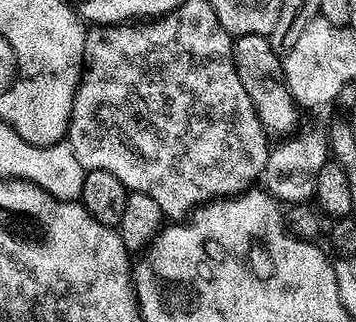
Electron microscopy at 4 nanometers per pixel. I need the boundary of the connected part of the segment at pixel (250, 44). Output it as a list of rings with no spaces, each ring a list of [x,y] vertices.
[[[237,36],[234,39],[234,64],[236,65],[236,74],[240,77],[240,85],[244,85],[244,93],[248,93],[248,97],[260,117],[262,126],[271,136],[287,136],[294,128],[299,126],[297,123],[300,108],[291,98],[290,91],[283,83],[282,59],[273,51],[267,36]]]

